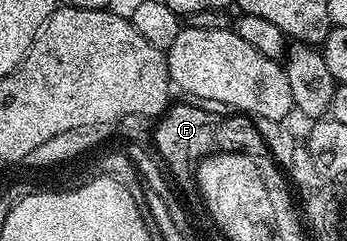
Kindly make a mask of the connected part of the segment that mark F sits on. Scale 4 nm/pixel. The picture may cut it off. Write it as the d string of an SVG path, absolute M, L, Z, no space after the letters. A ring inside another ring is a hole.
M184 102L178 103L177 106L176 103L169 105L154 126L157 150L155 153L176 182L178 180L195 183L196 167L200 159L210 154L264 156L269 153L263 132L256 127L259 125L249 115L239 112L215 114L212 111L215 109L205 108L200 104L192 105L196 106L187 106Z

